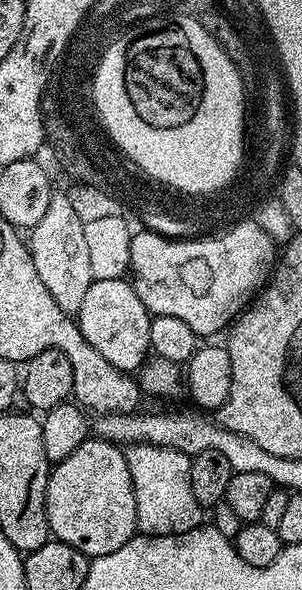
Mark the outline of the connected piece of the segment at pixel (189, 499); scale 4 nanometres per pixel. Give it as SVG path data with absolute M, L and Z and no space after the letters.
M133 443L124 451L134 485L136 526L146 535L181 535L201 526L202 508L190 485L192 456L153 443Z

